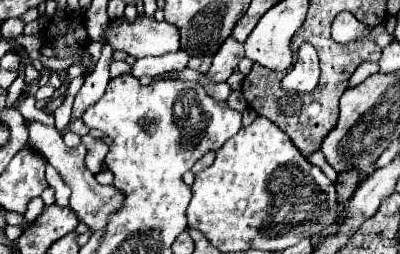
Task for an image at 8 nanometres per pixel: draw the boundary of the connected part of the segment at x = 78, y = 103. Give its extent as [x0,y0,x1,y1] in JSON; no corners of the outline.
[70,45,112,123]

